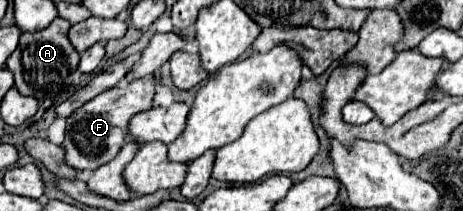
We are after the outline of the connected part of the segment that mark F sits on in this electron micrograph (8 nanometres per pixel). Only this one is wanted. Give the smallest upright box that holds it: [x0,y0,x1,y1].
[61,75,161,169]

